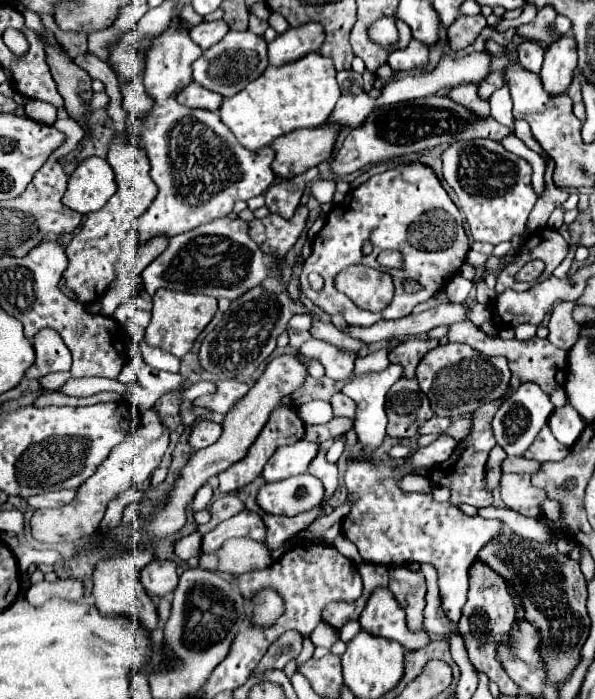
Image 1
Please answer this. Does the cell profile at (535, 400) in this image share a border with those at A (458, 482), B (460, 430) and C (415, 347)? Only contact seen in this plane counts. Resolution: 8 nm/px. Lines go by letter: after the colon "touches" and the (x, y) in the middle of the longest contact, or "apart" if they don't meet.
A: touches (492, 425)
B: apart
C: apart

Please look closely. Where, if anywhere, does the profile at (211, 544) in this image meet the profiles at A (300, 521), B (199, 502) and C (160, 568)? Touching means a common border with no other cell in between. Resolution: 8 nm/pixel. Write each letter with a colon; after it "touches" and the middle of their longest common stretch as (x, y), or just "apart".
A: touches (266, 528)
B: apart
C: apart

